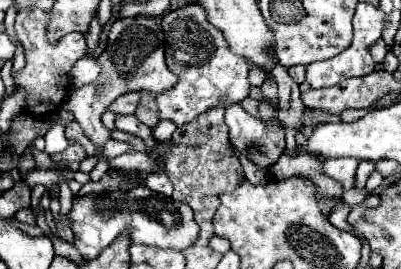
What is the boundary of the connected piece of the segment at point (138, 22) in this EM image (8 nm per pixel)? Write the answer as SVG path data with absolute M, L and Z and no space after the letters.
M151 16L115 20L107 32L107 44L99 54L97 64L101 66L99 78L91 84L73 90L67 102L63 104L63 108L75 116L75 120L79 122L83 132L91 138L91 142L97 148L101 148L109 140L109 130L103 126L101 116L117 96L125 92L137 92L137 90L163 92L177 82L177 76L171 74L165 64L163 30L161 24L157 26L157 18Z

